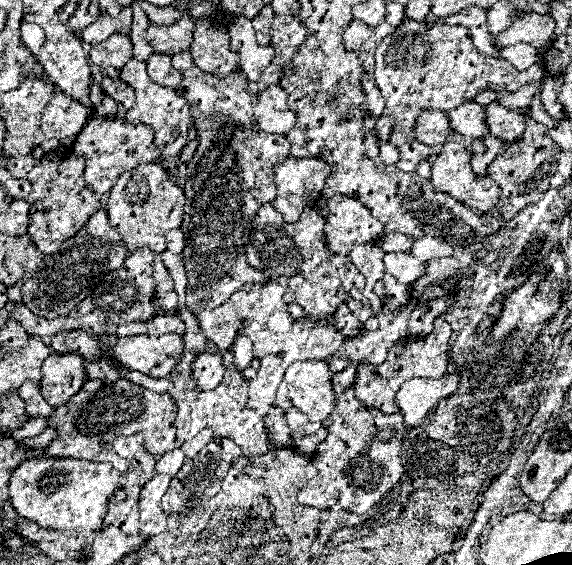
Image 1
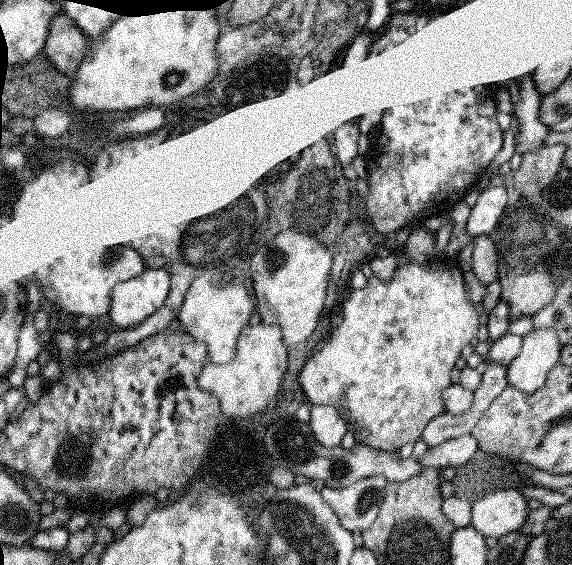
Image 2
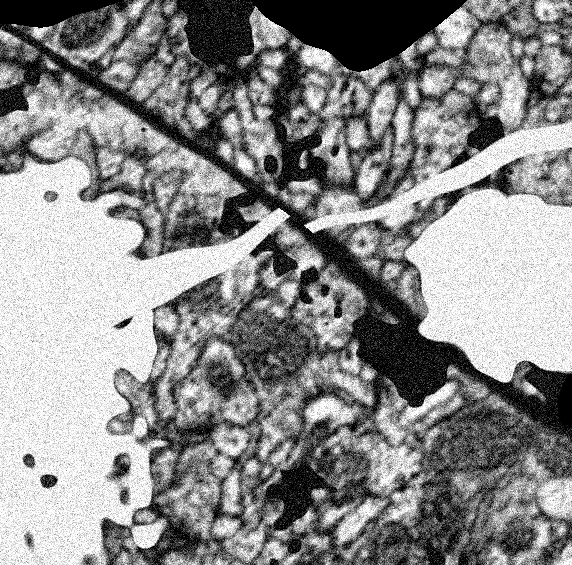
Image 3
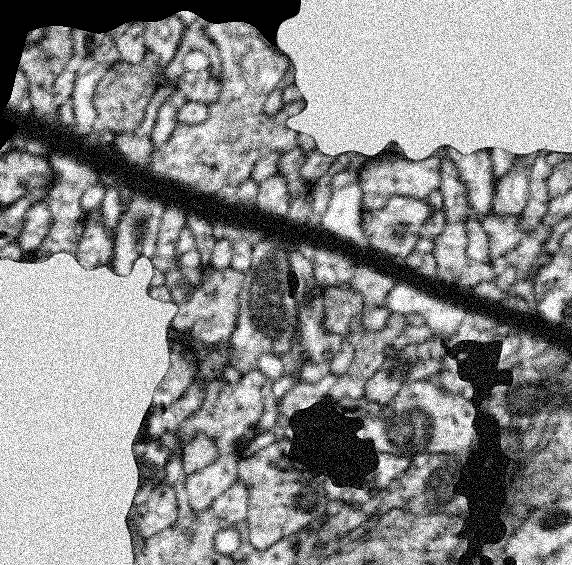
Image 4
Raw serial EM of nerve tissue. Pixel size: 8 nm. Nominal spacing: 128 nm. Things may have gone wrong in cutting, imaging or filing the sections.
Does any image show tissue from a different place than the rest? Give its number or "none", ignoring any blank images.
2

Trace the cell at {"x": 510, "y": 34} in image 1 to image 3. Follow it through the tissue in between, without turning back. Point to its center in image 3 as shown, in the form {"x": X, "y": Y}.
{"x": 441, "y": 128}

